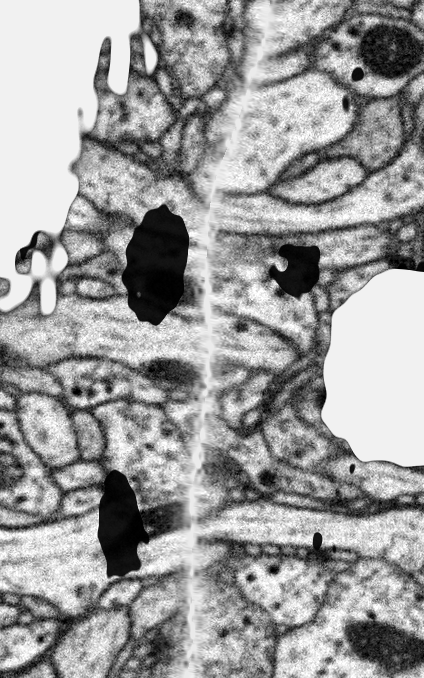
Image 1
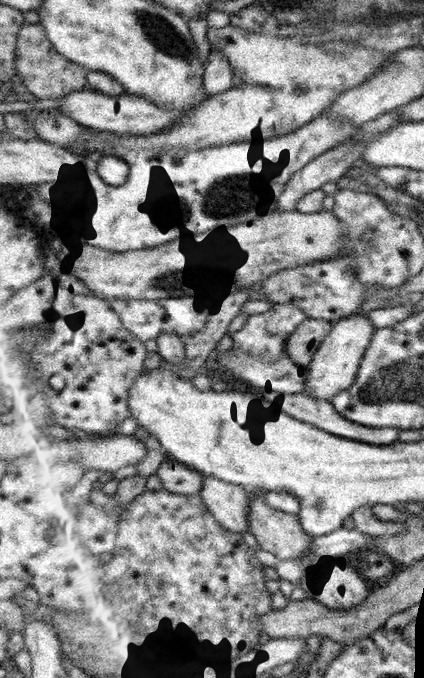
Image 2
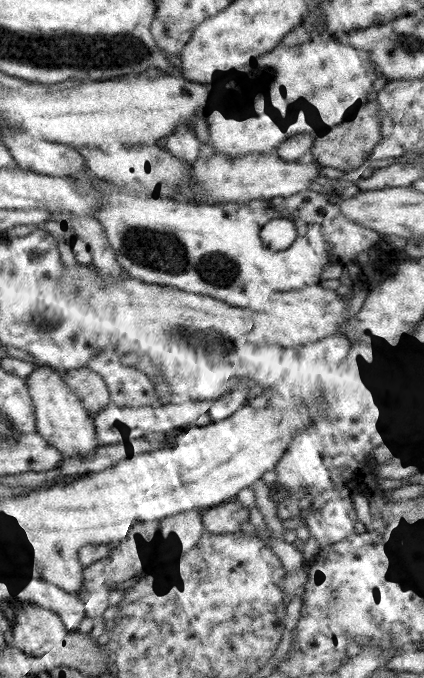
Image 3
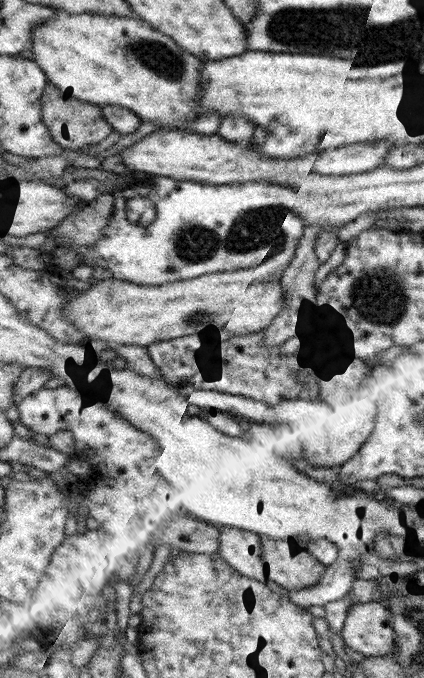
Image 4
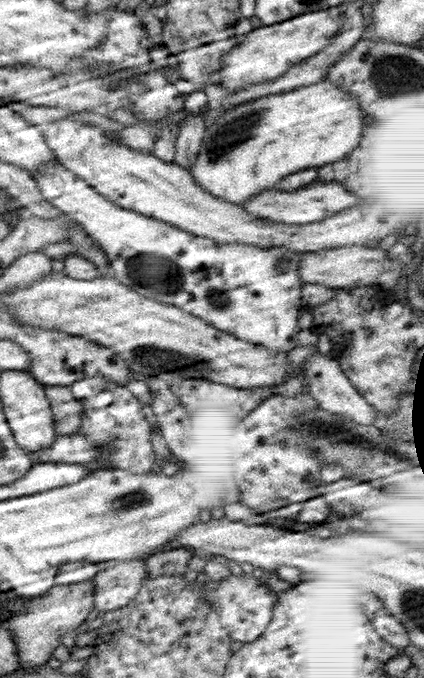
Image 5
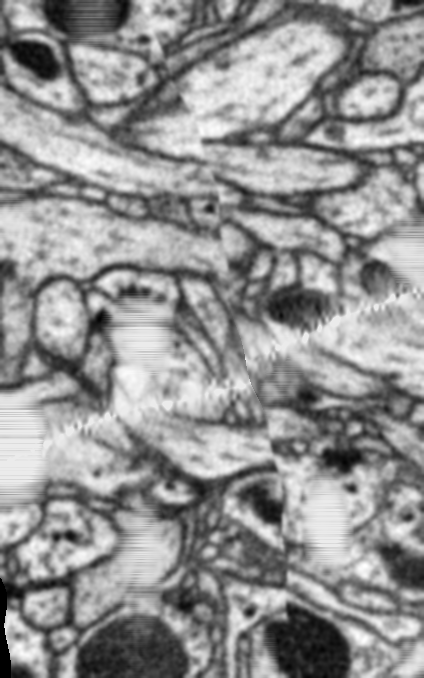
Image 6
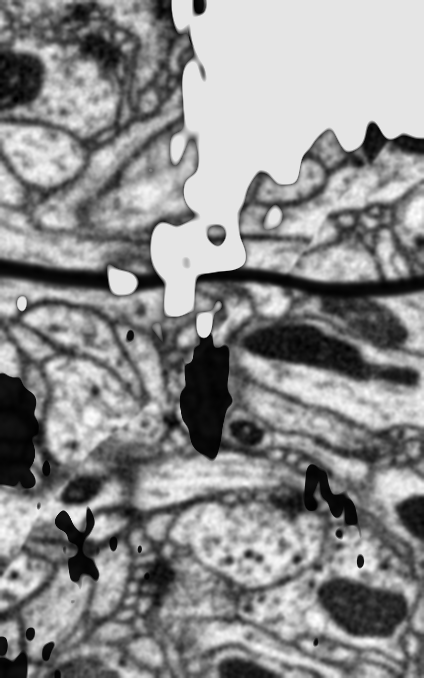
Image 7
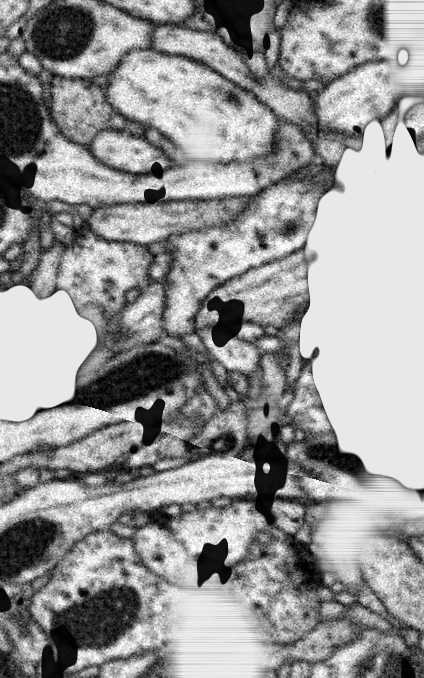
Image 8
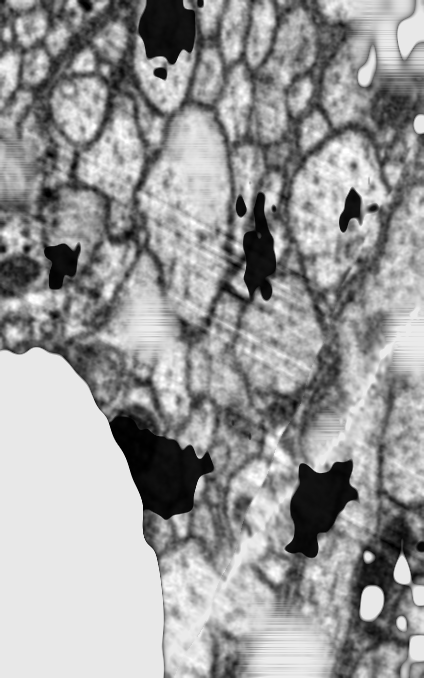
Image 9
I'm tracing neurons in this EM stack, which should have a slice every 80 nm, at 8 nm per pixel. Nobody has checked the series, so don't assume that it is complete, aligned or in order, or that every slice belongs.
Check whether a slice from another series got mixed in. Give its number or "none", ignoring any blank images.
9

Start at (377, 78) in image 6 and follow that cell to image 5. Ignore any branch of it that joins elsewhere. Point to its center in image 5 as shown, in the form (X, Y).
(311, 205)

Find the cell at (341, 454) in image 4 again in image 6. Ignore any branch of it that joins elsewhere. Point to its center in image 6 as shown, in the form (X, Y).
(61, 324)

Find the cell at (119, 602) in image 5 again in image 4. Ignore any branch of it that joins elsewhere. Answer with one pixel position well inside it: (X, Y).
(243, 551)

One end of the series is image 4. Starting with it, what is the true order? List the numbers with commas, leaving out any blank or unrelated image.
4, 3, 2, 5, 1, 8, 7, 6

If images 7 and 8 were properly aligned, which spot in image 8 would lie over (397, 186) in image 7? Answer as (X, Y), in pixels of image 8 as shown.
(39, 188)

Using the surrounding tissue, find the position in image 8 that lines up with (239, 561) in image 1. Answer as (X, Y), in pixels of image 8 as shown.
(236, 515)

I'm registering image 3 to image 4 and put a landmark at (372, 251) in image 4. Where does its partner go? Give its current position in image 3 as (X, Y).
(37, 254)

